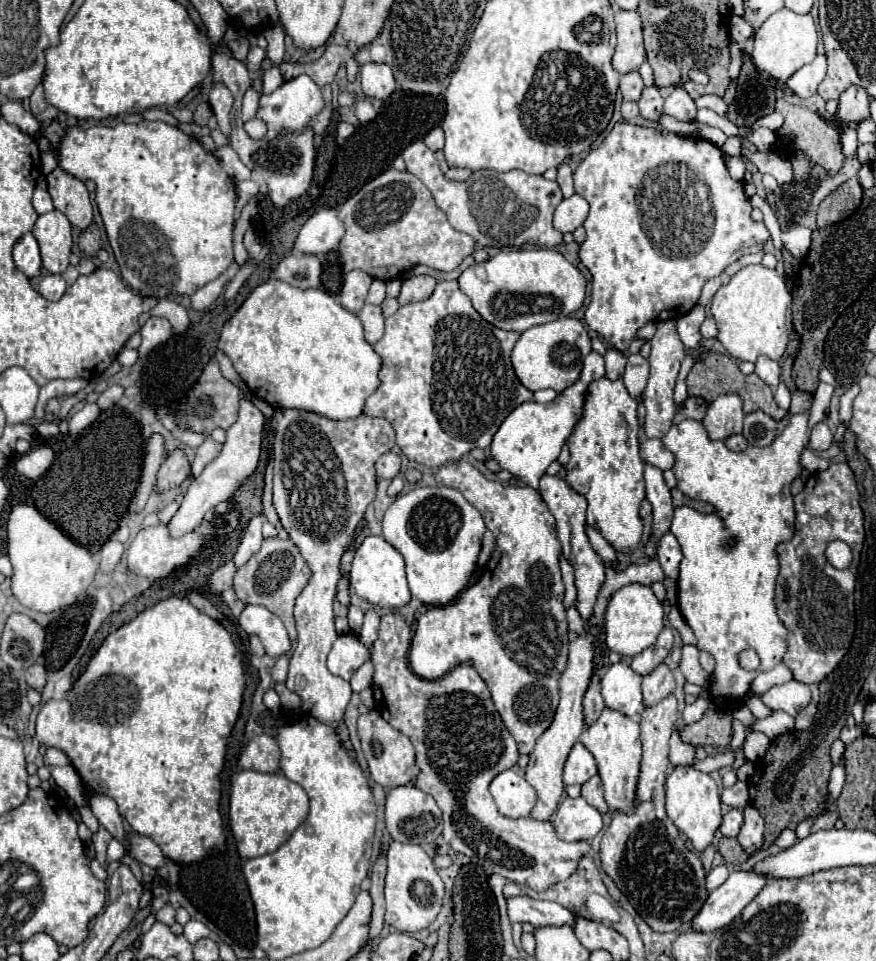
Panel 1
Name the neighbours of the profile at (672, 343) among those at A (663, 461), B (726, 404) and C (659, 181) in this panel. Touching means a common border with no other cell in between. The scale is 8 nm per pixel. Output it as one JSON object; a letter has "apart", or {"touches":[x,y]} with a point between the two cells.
{"A":{"touches":[651,437]},"B":"apart","C":{"touches":[667,319]}}

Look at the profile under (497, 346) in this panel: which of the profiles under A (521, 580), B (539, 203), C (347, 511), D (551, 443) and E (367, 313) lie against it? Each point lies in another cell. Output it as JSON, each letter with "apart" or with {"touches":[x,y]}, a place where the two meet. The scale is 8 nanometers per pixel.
{"A":{"touches":[446,463]},"B":"apart","C":{"touches":[388,422]},"D":{"touches":[506,417]},"E":{"touches":[383,332]}}

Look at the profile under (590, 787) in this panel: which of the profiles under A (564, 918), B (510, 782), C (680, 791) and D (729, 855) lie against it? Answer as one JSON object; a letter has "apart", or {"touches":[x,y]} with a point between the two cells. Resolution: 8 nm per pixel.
{"A":"apart","B":"apart","C":"apart","D":"apart"}

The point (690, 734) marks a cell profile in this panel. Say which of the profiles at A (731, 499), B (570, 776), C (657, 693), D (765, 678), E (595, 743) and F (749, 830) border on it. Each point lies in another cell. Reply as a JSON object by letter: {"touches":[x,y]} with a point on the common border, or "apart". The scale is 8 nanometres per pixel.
{"A":{"touches":[720,708]},"B":"apart","C":"apart","D":"apart","E":"apart","F":"apart"}

